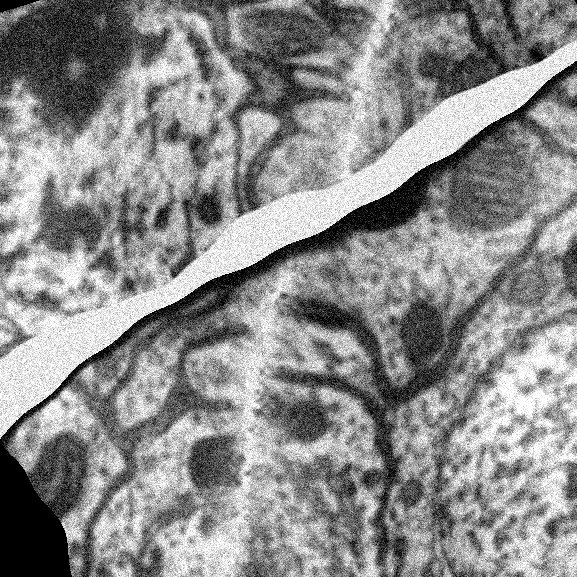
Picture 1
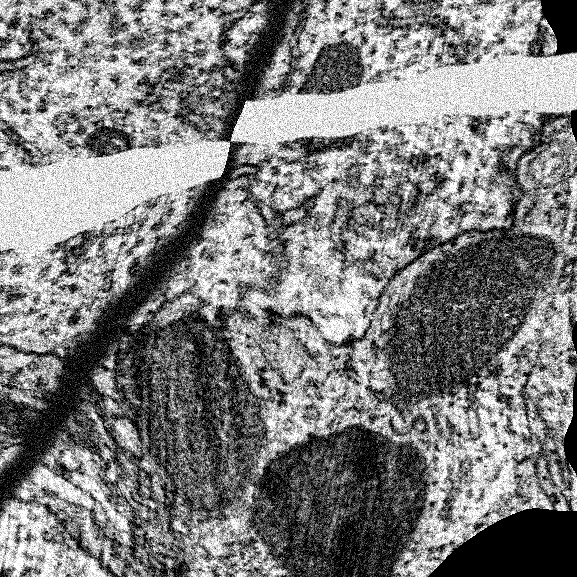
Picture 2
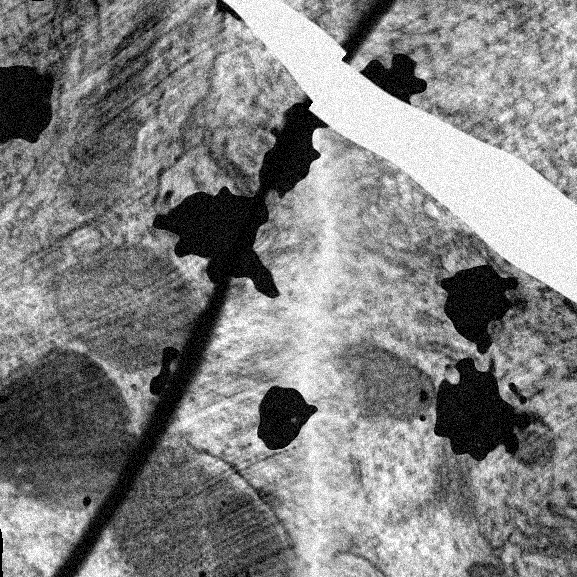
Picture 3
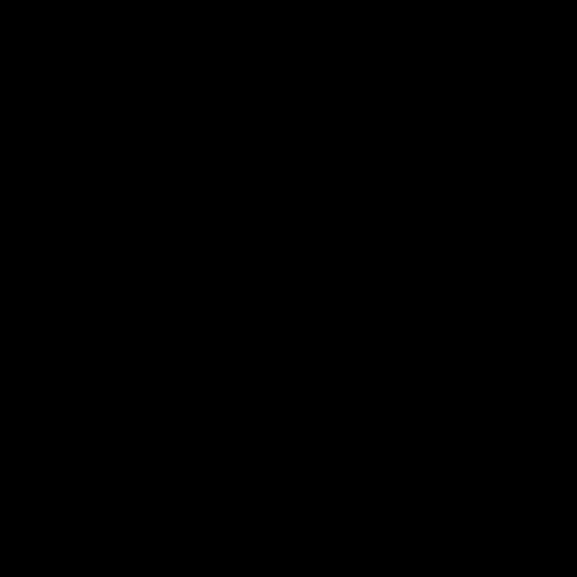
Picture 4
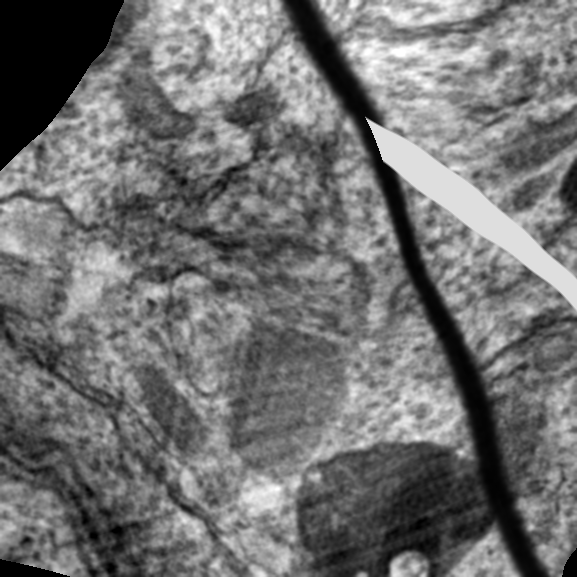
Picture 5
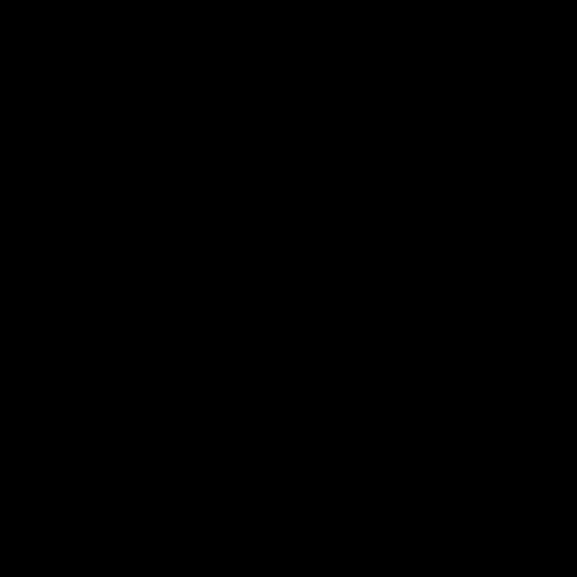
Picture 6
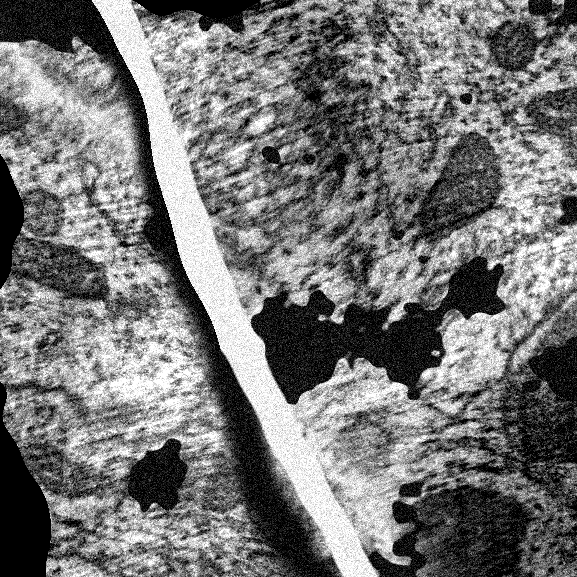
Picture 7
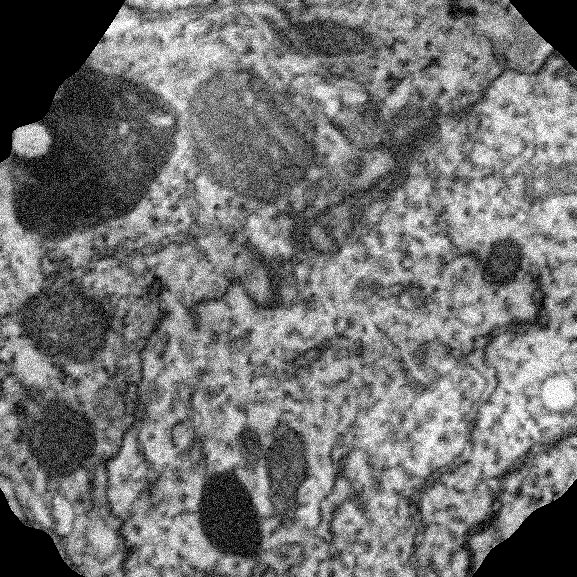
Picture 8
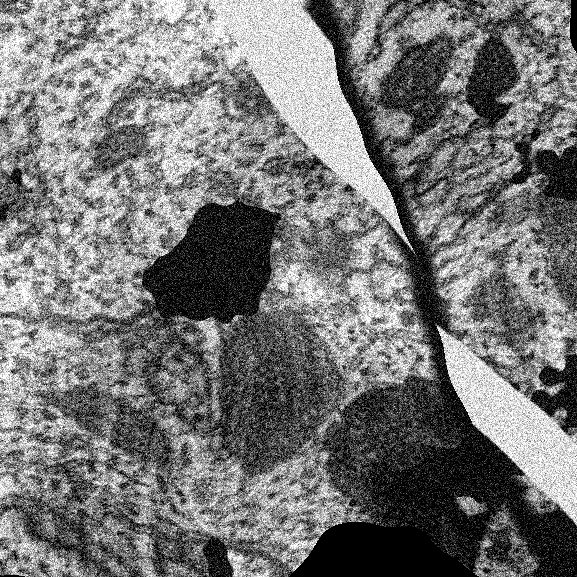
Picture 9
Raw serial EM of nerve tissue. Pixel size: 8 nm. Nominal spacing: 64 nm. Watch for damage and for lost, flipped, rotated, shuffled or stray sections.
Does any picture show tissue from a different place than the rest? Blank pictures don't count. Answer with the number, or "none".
1

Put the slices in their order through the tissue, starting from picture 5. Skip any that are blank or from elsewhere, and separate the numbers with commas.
5, 8, 9, 2, 3, 7

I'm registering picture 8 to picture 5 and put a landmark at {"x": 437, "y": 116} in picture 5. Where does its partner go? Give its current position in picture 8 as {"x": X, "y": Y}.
{"x": 363, "y": 431}

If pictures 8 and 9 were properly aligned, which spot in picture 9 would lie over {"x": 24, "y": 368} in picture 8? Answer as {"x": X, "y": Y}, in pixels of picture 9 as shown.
{"x": 570, "y": 294}

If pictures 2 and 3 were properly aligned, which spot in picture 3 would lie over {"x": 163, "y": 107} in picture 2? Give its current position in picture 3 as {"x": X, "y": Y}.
{"x": 386, "y": 172}

